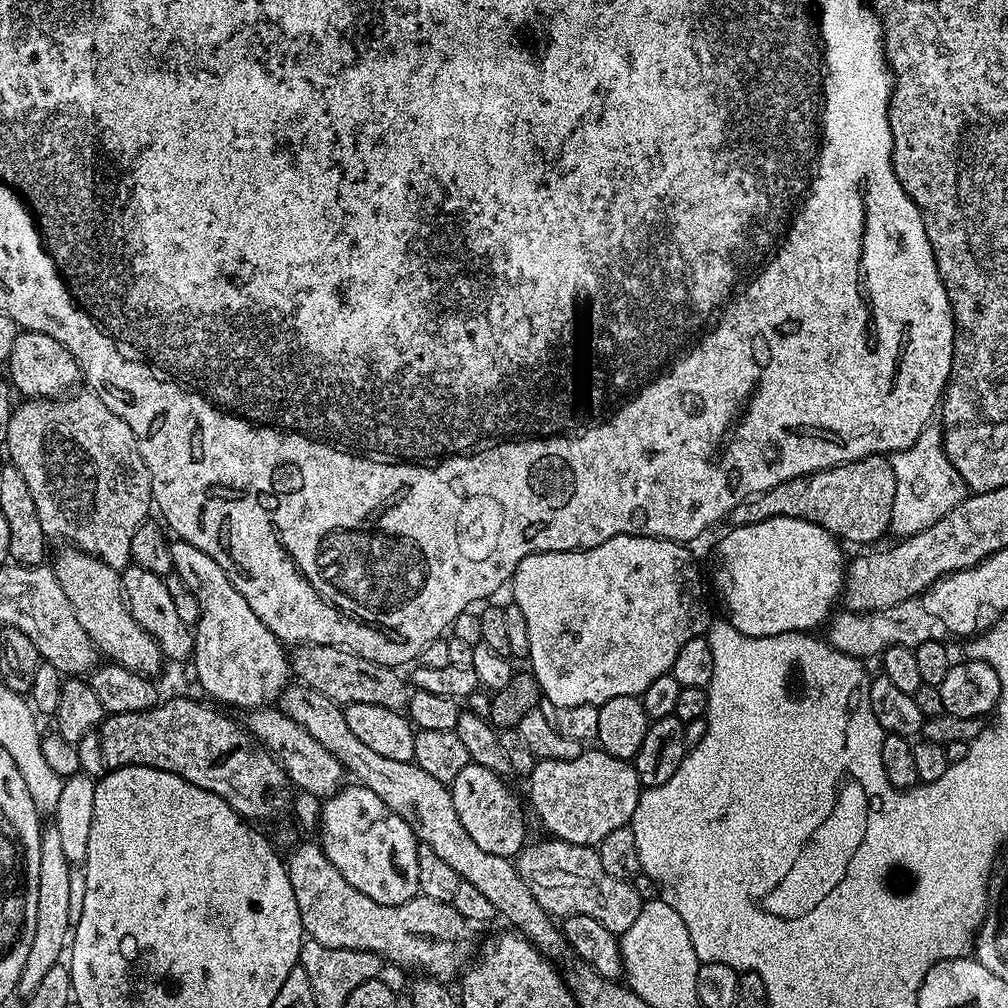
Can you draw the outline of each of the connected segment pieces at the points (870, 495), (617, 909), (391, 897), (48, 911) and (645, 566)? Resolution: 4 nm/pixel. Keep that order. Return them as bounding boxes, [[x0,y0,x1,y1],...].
[[730,455,895,546],[518,838,642,934],[318,782,418,906],[15,826,72,998],[510,536,710,708]]

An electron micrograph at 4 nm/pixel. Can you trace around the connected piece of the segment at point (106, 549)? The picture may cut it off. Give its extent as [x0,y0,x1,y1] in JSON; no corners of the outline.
[6,390,154,570]

